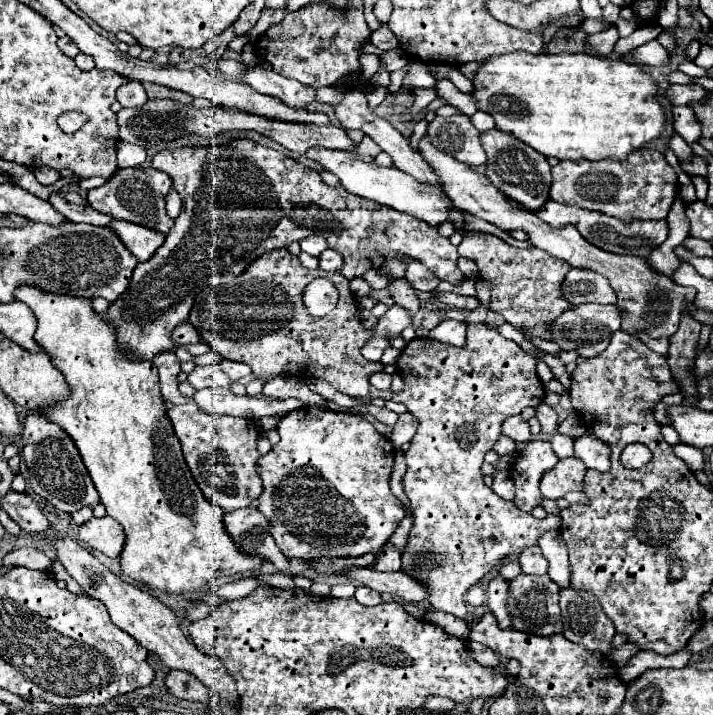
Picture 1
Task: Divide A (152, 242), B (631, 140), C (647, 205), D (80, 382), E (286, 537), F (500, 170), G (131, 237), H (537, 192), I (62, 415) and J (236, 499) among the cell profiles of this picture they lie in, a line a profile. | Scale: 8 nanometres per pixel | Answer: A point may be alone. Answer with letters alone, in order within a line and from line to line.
A G
B
C
D I
E
F H
J

